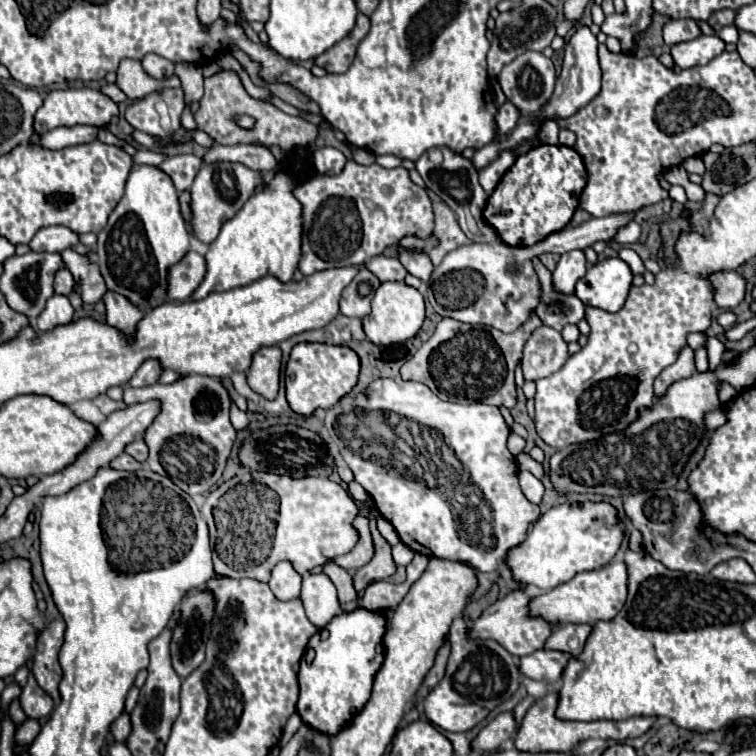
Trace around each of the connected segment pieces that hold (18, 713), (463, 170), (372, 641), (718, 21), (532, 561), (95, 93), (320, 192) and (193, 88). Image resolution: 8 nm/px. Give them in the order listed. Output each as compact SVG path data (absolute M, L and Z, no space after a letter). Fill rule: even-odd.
M14 700L12 704L10 704L10 708L8 708L8 714L10 714L10 720L14 722L14 726L18 728L20 724L24 724L26 722L26 714L20 710L20 706L18 706L18 700Z
M434 148L434 150L428 150L426 154L422 154L422 158L416 162L416 170L420 172L420 176L424 178L428 190L432 190L434 194L438 194L452 210L454 214L458 216L458 222L460 222L460 228L462 232L472 240L472 242L498 242L500 236L498 232L484 220L482 212L486 208L486 200L488 200L488 194L482 190L482 186L478 184L478 172L474 170L472 162L462 158L460 154L454 154L452 150L446 150L446 148ZM468 216L472 216L472 222L478 226L480 234L474 234L468 226Z
M356 608L352 612L344 612L334 616L322 630L318 630L310 642L308 650L314 652L314 656L304 656L300 662L300 698L298 698L298 712L302 716L302 722L306 722L316 732L324 734L336 734L362 706L366 704L366 698L370 698L370 686L374 680L374 674L378 672L378 666L382 666L384 658L384 634L386 634L386 616L382 612L372 612L366 608Z
M718 10L708 18L708 24L714 32L718 32L722 26L728 26L734 22L734 14L736 14L734 10Z
M566 502L544 512L532 526L526 540L506 554L512 578L520 584L534 584L552 590L568 582L578 572L598 570L618 552L624 540L624 524L618 520L614 506L606 502Z
M72 88L72 90L52 90L46 98L42 108L34 116L34 132L44 134L58 126L76 126L76 124L88 124L88 126L106 126L112 116L118 114L118 106L106 98L100 90L92 88Z
M300 147L290 152L286 162L280 162L294 178L292 194L302 204L302 258L298 268L304 276L328 268L360 266L406 236L424 240L432 236L432 202L426 190L410 180L406 168L386 170L378 164L360 166L354 160L348 160L338 176L318 172L305 174L310 155L308 148Z
M176 63L175 74L181 81L181 88L184 91L186 103L191 104L191 111L195 113L198 110L198 102L201 98L198 90L204 95L204 77L202 66L196 64Z

